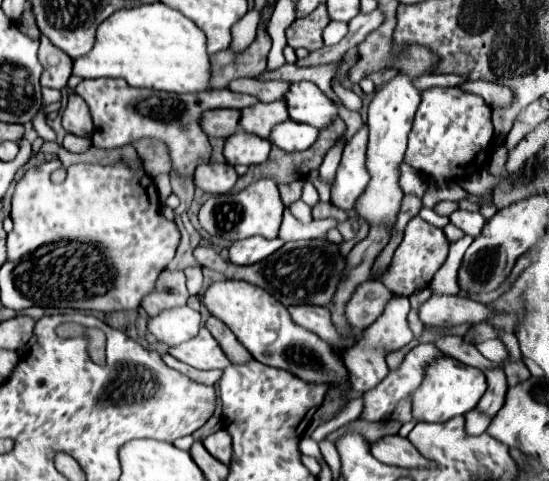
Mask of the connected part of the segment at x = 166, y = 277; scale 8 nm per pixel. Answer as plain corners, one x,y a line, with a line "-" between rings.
162,271
160,279
156,281
156,291
148,295
142,303
142,309
150,315
156,317
166,309
172,307
182,307
188,301
188,291
186,291
186,279
182,271

